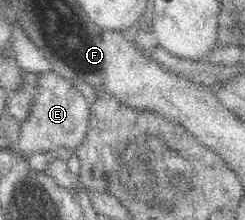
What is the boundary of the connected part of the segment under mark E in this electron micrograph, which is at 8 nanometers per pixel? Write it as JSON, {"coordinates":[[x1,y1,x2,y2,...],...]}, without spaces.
{"coordinates":[[52,69,47,72,40,72,34,78,36,79,36,94,31,97,26,119,19,125,20,137,16,148,26,157,30,157,35,153,44,153,48,150,58,150,60,148,69,149,70,153,76,152,76,149,80,148,88,138,88,129,90,129,90,104,88,100,70,80,58,75]]}

